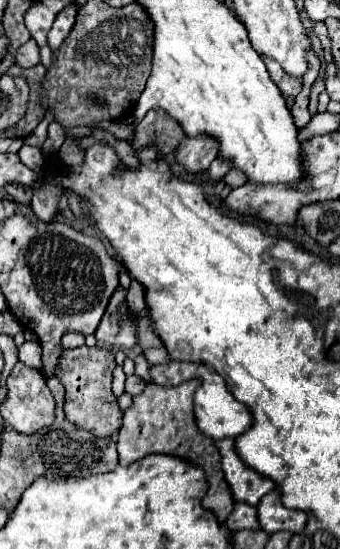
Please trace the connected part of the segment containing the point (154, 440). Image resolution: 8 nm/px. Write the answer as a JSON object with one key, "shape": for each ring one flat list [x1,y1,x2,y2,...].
{"shape":[[188,380,178,386,158,386,146,384,144,392,134,396,132,406,124,412,124,424,118,432,118,454,120,464,128,466,148,454,174,454,182,456,194,464,198,464,210,482,210,490,206,492,202,504,218,514,218,520,226,520,234,508,234,498,224,480,224,472,220,468,220,452,210,436,206,436,194,416,194,392,200,386,200,380]]}

